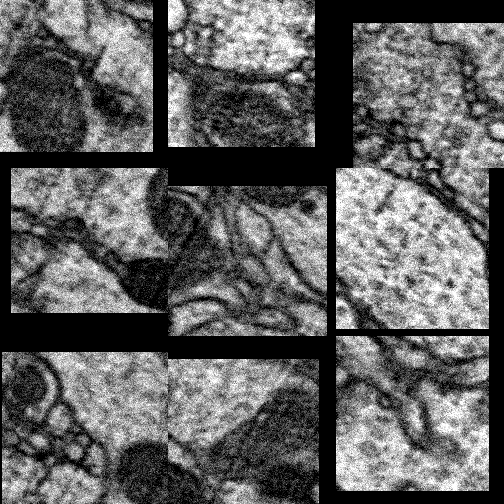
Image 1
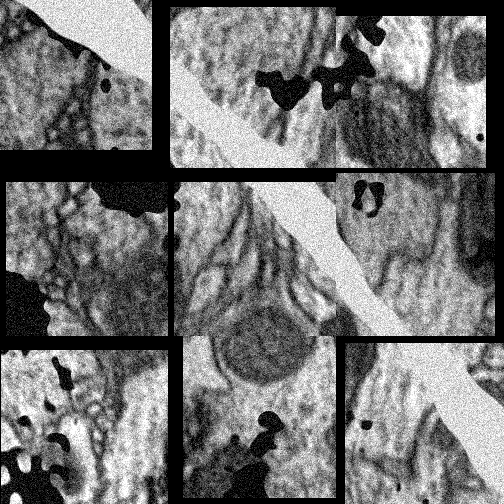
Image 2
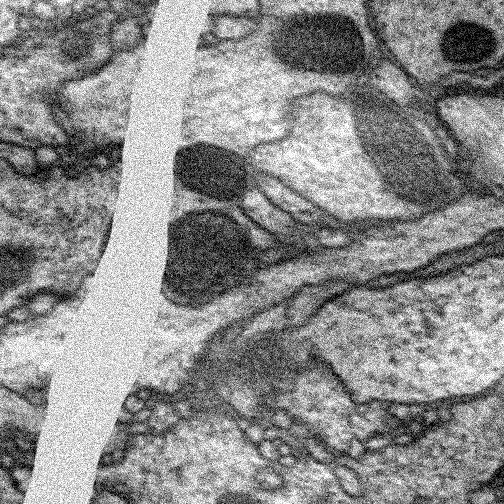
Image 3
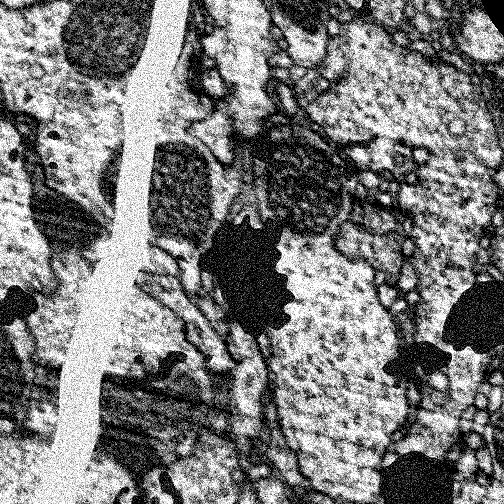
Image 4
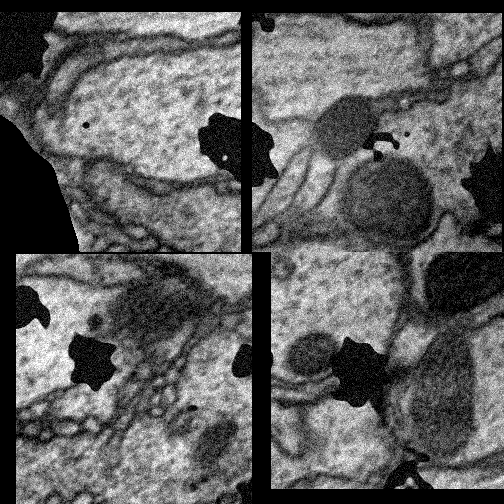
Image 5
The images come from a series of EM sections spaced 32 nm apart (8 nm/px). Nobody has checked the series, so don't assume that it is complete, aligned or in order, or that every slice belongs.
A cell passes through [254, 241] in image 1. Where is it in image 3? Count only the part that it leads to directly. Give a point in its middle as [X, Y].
[273, 320]

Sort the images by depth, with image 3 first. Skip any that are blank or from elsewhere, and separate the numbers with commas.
3, 5, 2, 1, 4

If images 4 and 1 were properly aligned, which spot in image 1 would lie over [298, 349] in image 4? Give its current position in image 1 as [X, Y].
[365, 264]

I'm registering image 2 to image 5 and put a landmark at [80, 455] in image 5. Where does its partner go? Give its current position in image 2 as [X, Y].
[43, 186]

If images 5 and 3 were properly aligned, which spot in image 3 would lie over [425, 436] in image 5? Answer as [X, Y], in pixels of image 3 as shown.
[432, 174]

